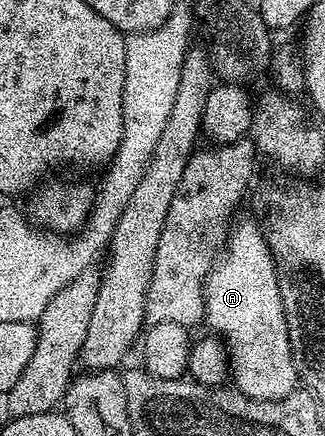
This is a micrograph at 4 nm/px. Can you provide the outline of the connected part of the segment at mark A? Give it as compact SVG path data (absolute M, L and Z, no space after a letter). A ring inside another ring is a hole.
M238 221L232 227L227 249L214 265L205 284L204 325L209 325L214 335L220 336L229 352L229 368L236 389L249 398L275 400L298 389L299 379L291 352L291 340L287 332L287 316L277 283L277 266L273 254L265 242L265 235L258 223Z

